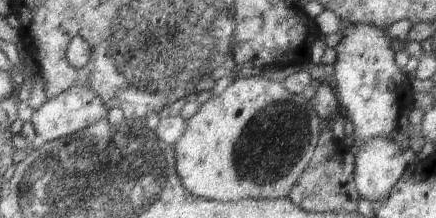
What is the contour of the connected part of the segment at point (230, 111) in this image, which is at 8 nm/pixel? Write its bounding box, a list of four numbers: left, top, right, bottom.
[174,75,323,202]

